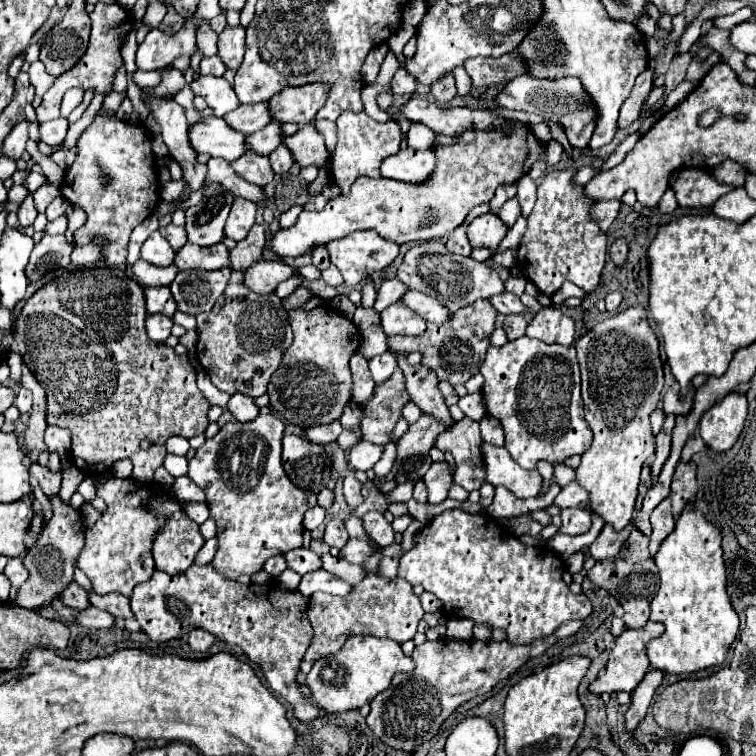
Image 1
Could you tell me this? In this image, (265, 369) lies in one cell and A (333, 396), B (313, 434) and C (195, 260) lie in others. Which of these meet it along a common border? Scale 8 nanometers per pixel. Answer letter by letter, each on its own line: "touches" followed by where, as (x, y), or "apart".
A: touches (284, 353)
B: apart
C: apart

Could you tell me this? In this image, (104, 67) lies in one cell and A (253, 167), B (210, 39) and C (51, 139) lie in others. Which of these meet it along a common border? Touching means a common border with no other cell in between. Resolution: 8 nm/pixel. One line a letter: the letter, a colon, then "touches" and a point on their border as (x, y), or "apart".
A: apart
B: apart
C: touches (49, 120)

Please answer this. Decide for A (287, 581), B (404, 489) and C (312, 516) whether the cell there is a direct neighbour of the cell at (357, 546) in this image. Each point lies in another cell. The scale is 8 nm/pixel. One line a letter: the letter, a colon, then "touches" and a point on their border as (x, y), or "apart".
A: apart
B: apart
C: apart

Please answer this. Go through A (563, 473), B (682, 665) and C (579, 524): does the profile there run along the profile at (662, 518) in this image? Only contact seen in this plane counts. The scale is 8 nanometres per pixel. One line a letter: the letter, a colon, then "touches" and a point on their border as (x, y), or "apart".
A: apart
B: touches (666, 537)
C: apart

